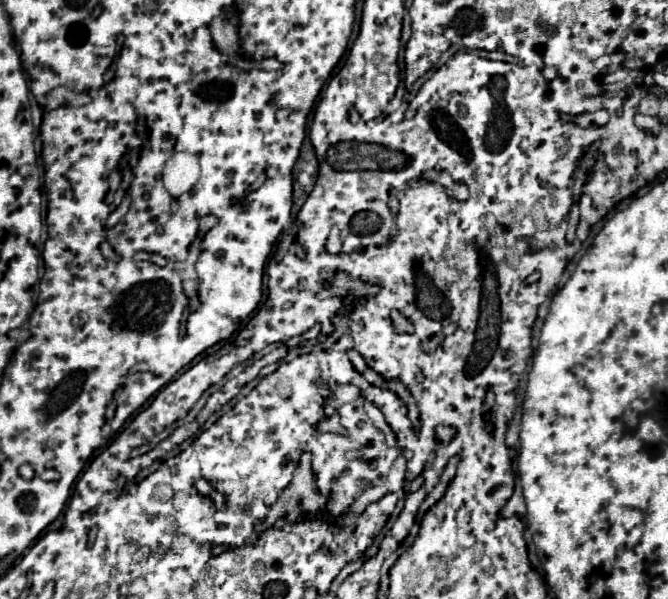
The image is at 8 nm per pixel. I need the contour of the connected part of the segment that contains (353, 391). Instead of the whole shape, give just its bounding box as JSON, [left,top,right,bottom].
[334,385,361,408]

